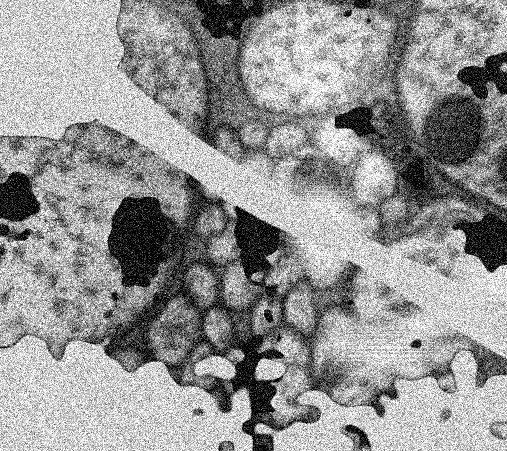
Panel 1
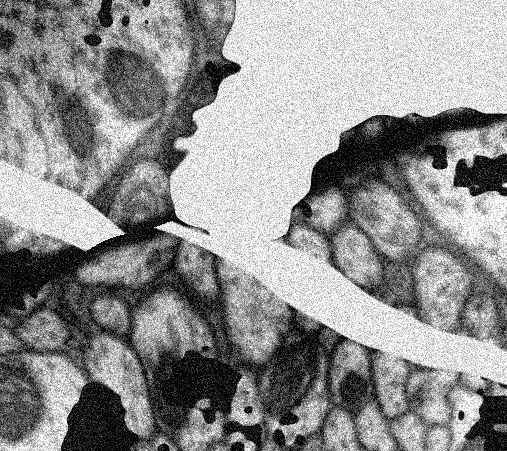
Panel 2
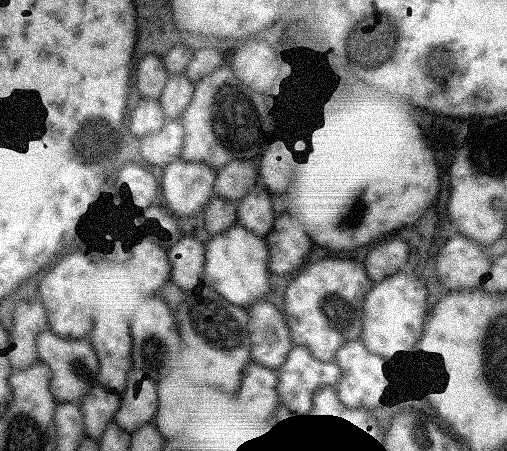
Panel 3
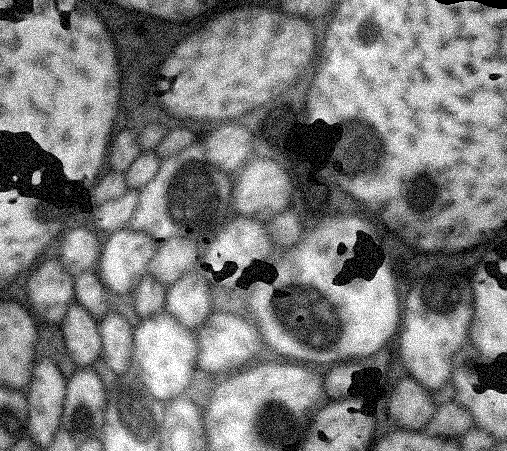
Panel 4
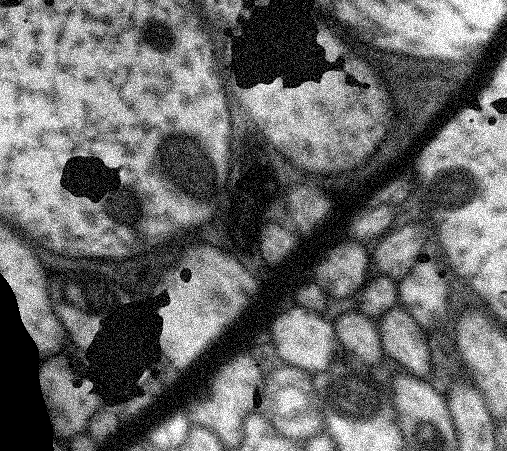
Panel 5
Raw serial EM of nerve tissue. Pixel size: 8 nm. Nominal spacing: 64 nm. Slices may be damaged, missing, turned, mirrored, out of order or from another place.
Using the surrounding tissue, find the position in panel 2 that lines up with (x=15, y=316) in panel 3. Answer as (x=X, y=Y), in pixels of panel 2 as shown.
(x=493, y=311)

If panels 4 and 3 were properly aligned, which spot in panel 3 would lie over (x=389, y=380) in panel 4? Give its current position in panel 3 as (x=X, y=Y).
(x=437, y=244)

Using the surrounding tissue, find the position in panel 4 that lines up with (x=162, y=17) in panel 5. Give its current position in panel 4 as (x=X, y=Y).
(x=366, y=13)

